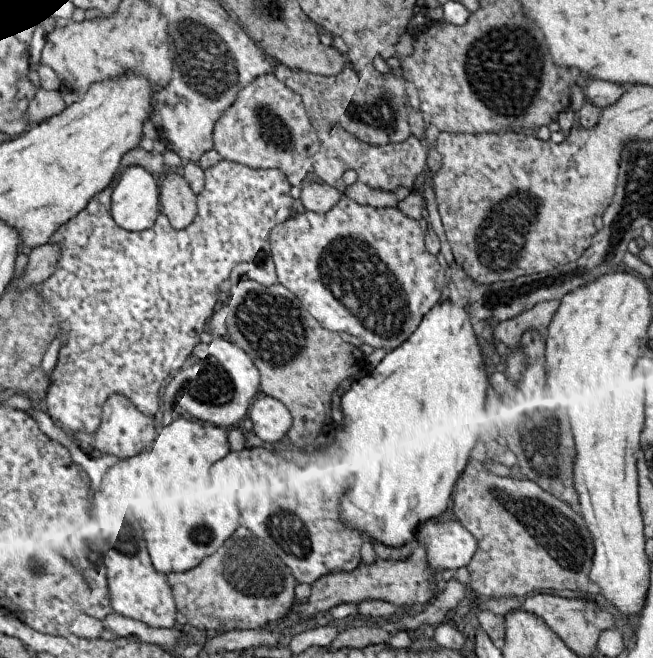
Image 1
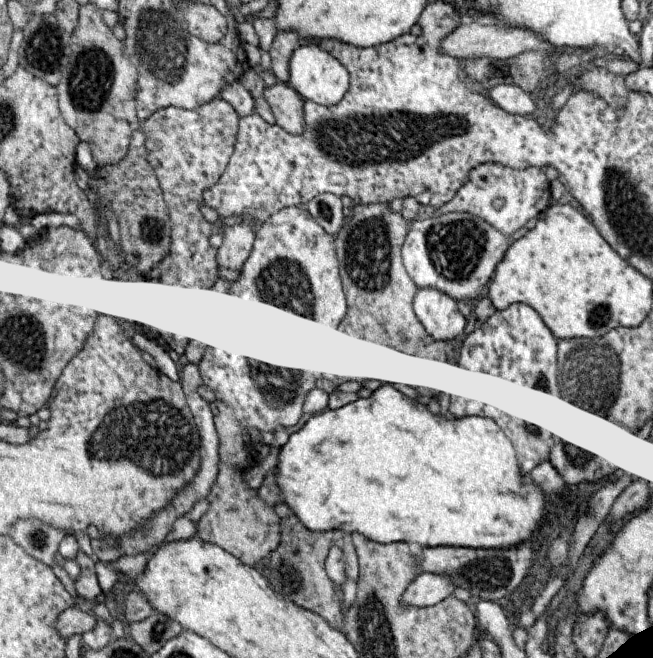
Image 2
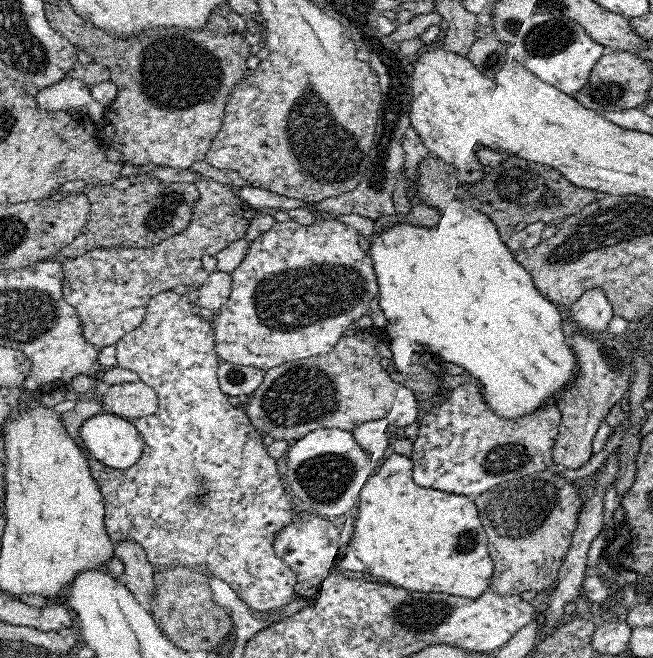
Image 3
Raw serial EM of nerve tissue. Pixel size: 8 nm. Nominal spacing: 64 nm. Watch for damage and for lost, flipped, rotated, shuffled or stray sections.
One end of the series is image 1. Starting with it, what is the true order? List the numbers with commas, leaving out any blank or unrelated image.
1, 3, 2

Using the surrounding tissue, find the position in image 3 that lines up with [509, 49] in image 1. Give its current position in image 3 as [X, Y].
[162, 59]

